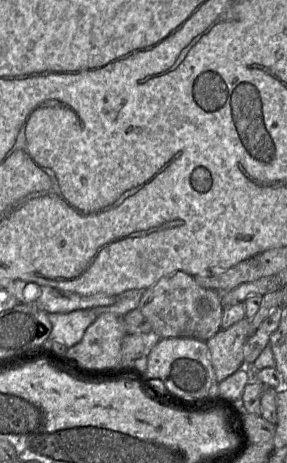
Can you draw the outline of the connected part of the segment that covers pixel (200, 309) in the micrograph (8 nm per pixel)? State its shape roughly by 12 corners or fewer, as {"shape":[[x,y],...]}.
{"shape":[[184,272],[146,289],[137,309],[161,339],[208,341],[221,292]]}

